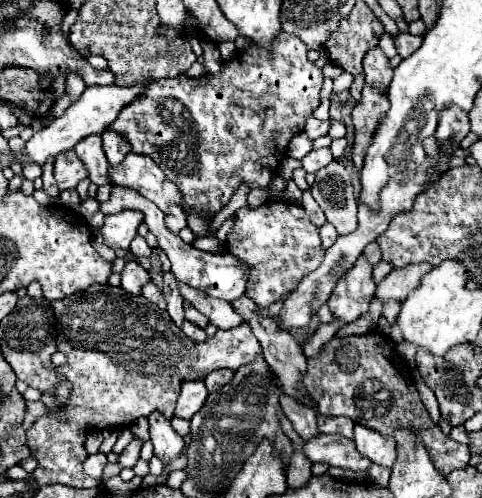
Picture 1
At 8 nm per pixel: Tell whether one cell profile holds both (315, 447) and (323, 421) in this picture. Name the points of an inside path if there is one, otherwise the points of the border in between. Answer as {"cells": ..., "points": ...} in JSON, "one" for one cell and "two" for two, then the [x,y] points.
{"cells":"two","points":[[319,435],[341,434],[341,437],[353,439]]}

